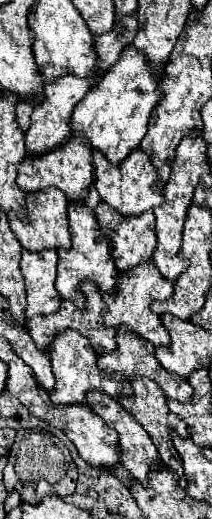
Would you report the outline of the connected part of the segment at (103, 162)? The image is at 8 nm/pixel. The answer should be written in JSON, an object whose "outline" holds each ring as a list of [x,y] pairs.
{"outline":[[[139,149],[131,151],[131,155],[119,167],[111,165],[99,151],[93,151],[93,165],[95,165],[95,183],[93,183],[95,189],[99,191],[101,199],[123,217],[135,217],[145,211],[153,211],[157,205],[161,205],[163,195],[153,193],[153,189],[149,189],[149,185],[153,183],[153,167],[149,165],[145,153],[141,153]]]}

